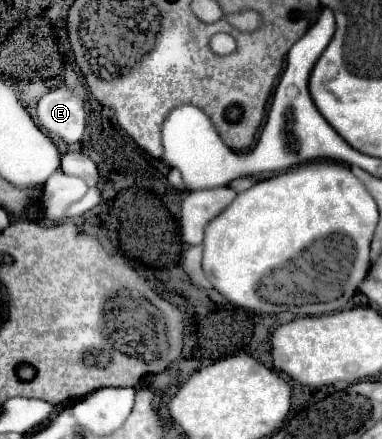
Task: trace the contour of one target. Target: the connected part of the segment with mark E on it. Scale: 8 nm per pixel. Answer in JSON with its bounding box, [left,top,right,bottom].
[36,85,86,143]

